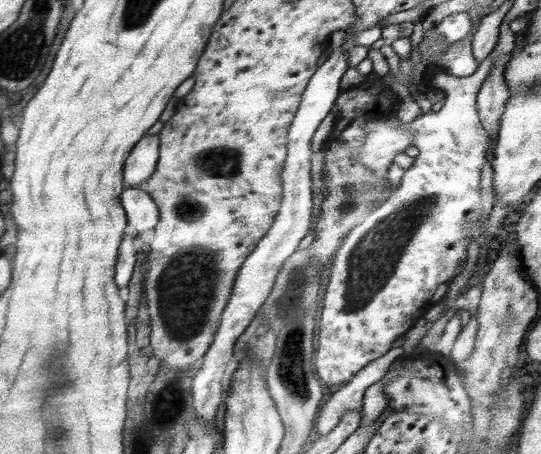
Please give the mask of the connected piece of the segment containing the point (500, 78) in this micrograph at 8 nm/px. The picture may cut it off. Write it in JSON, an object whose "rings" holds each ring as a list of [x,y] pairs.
{"rings":[[[503,53],[495,59],[495,65],[493,65],[491,73],[488,73],[489,77],[483,81],[483,85],[481,85],[481,89],[476,95],[479,121],[481,121],[483,129],[489,133],[486,159],[489,159],[491,164],[494,159],[494,145],[497,144],[500,117],[510,96],[509,88],[505,83],[504,71],[511,57],[512,53]]]}

